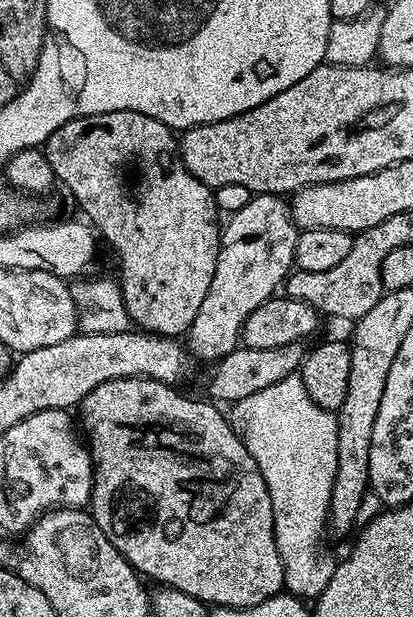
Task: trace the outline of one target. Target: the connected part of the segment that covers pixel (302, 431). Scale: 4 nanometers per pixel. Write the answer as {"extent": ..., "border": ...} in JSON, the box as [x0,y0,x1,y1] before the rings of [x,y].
{"extent":[230,372,338,599],"border":[[[299,372],[278,379],[274,387],[266,387],[246,399],[235,402],[230,409],[232,428],[240,434],[244,445],[254,455],[262,479],[266,479],[266,491],[270,491],[270,503],[274,511],[274,539],[284,568],[284,589],[294,597],[315,599],[330,583],[337,558],[328,557],[324,537],[328,528],[330,493],[334,491],[334,471],[338,471],[338,427],[335,412],[318,407],[306,391]]]}

